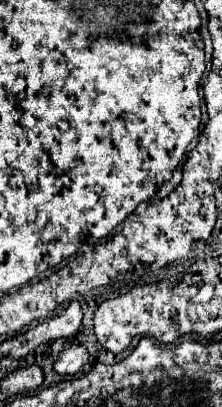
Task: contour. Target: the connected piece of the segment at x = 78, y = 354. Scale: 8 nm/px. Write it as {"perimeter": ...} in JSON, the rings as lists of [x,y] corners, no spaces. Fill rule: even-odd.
{"perimeter":[[[73,345],[59,353],[59,357],[55,361],[55,371],[59,375],[75,375],[77,371],[83,369],[83,365],[87,361],[89,361],[87,349],[83,345]]]}

